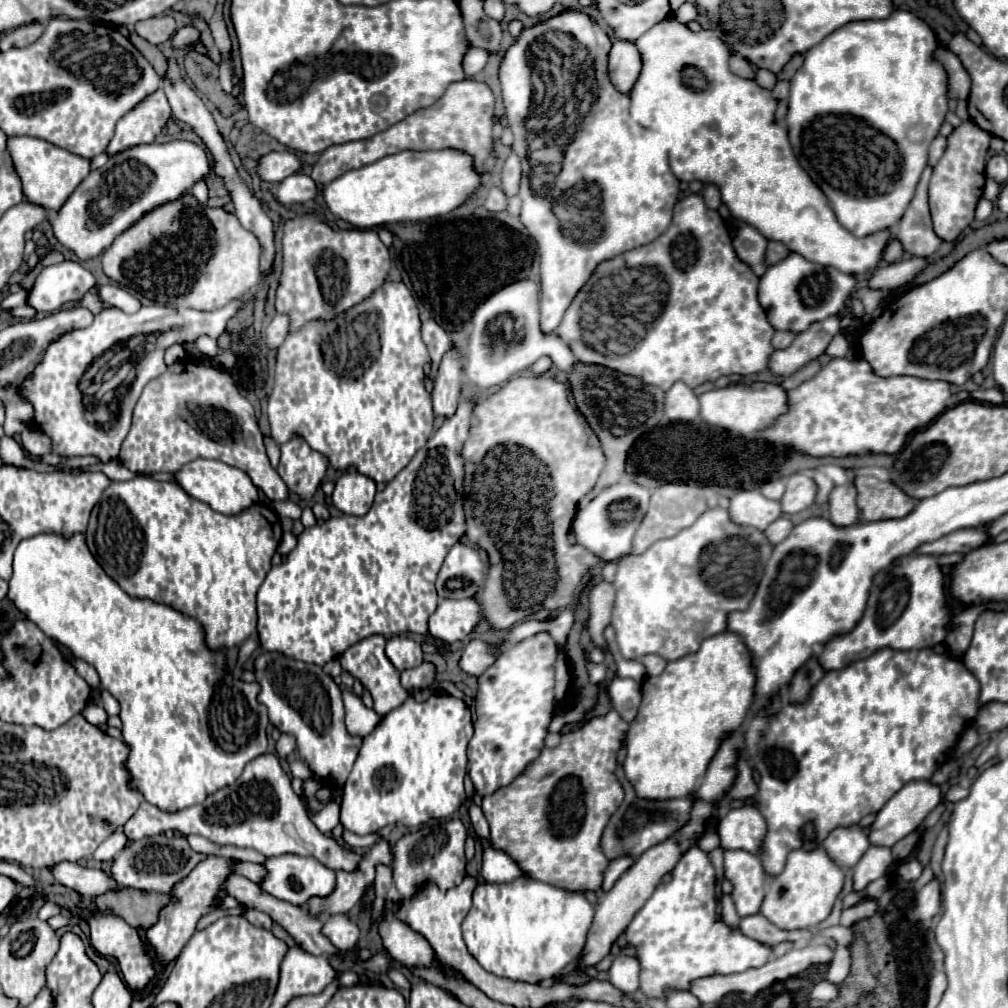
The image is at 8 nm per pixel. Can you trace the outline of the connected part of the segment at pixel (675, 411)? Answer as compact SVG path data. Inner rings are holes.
M675 382L665 392L665 416L669 420L683 420L683 422L691 422L699 416L699 400L687 384Z

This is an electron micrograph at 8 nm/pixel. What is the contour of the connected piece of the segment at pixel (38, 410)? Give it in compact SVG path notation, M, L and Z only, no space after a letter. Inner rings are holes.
M239 300L231 302L227 308L213 310L213 312L199 312L199 310L173 310L165 306L143 306L135 314L125 314L119 308L105 308L99 316L95 316L93 324L83 330L73 330L65 336L61 336L57 342L51 342L43 362L35 368L35 372L23 382L23 394L31 400L35 406L35 426L41 428L55 446L55 454L61 456L87 456L95 454L103 462L109 458L115 458L119 454L121 442L125 440L129 426L131 426L131 414L133 406L143 390L143 386L163 374L163 352L171 344L183 344L183 342L195 342L199 334L209 334L213 338L219 338L225 332L227 322L235 316L239 308ZM155 334L155 348L145 354L143 364L137 368L135 382L130 385L128 393L119 403L119 414L115 416L109 430L103 430L99 424L89 422L85 416L85 406L81 402L79 392L79 380L85 374L85 370L91 366L95 358L99 358L103 352L113 348L117 342L125 342L133 336L147 336Z

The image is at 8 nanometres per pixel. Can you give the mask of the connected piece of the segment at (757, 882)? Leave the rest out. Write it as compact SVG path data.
M725 850L723 854L725 878L733 884L731 898L739 916L751 916L759 912L763 902L763 878L765 870L759 856L745 850Z

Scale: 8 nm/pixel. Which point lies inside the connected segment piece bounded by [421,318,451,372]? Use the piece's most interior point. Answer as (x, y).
(436, 339)

